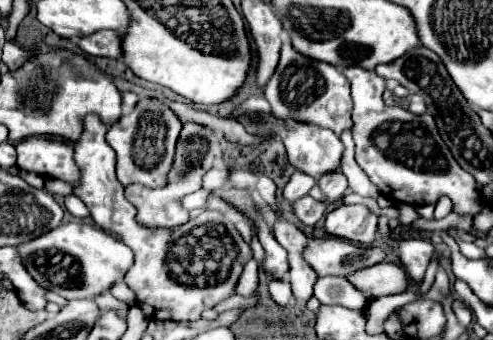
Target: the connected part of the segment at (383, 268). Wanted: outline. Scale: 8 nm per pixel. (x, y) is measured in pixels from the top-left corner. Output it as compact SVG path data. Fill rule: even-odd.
M379 263L373 267L361 269L359 273L351 273L351 277L347 279L367 297L397 295L411 285L405 269L397 263Z

